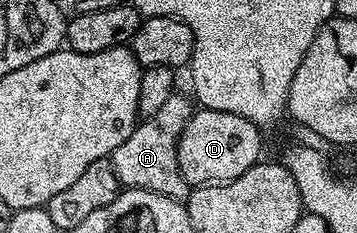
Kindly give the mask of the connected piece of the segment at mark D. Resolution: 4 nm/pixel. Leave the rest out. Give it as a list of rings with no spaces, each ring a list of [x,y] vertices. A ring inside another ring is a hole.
[[[198,109],[191,116],[191,120],[187,120],[187,128],[183,128],[183,136],[179,136],[177,159],[183,180],[187,180],[190,187],[196,188],[198,186],[220,186],[223,182],[230,182],[243,176],[243,172],[256,166],[262,157],[261,134],[262,131],[257,125],[243,116],[235,116],[231,112]]]

